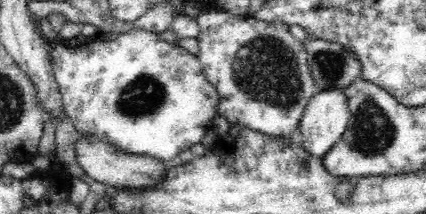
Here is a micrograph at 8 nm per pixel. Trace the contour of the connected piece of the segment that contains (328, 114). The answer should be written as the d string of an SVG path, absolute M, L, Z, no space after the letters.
M341 89L320 91L309 101L299 123L300 143L313 158L321 158L345 134L350 121L347 97Z

